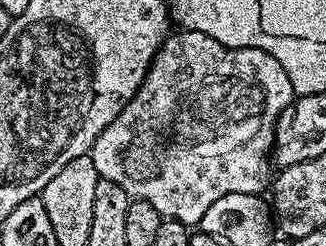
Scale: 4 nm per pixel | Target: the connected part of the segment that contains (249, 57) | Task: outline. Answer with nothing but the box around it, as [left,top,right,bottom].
[92,29,295,225]

